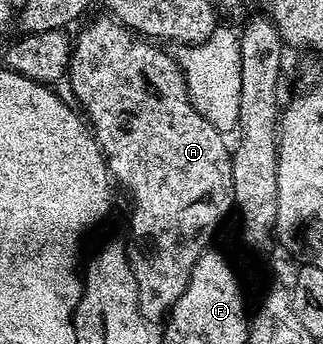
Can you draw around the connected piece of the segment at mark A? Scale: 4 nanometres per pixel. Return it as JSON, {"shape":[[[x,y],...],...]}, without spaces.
{"shape":[[[112,16],[97,18],[94,22],[89,22],[81,31],[78,32],[77,38],[72,43],[72,54],[69,60],[69,69],[67,73],[67,83],[73,89],[73,94],[77,97],[76,105],[83,111],[88,125],[93,131],[93,136],[101,146],[109,164],[110,175],[118,183],[122,182],[127,189],[133,193],[133,239],[127,242],[127,253],[129,256],[129,267],[135,276],[137,285],[137,303],[143,312],[146,322],[150,324],[160,323],[168,315],[169,311],[183,296],[187,284],[191,280],[191,272],[199,260],[199,256],[210,249],[213,237],[217,234],[217,229],[221,226],[221,221],[234,209],[233,205],[233,185],[231,184],[231,164],[233,156],[231,153],[230,143],[225,143],[226,135],[213,127],[210,122],[203,117],[191,104],[187,84],[183,72],[179,68],[176,57],[172,53],[168,54],[165,50],[160,50],[156,41],[150,40],[140,34],[135,34],[128,30],[122,22],[117,21]]]}

